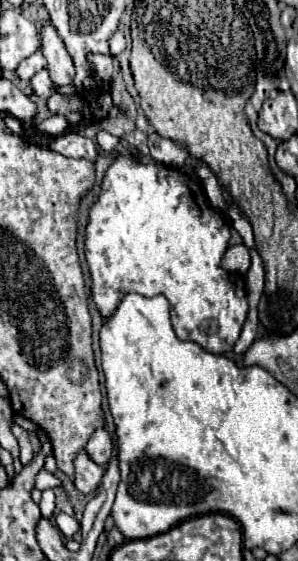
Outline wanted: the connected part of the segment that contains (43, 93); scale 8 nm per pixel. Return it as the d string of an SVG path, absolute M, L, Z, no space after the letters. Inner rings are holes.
M46 69L38 71L38 73L30 79L30 85L32 85L34 93L36 93L38 97L42 97L42 99L48 99L48 97L56 91L56 87L54 87L54 83L50 81L50 75L48 75Z

